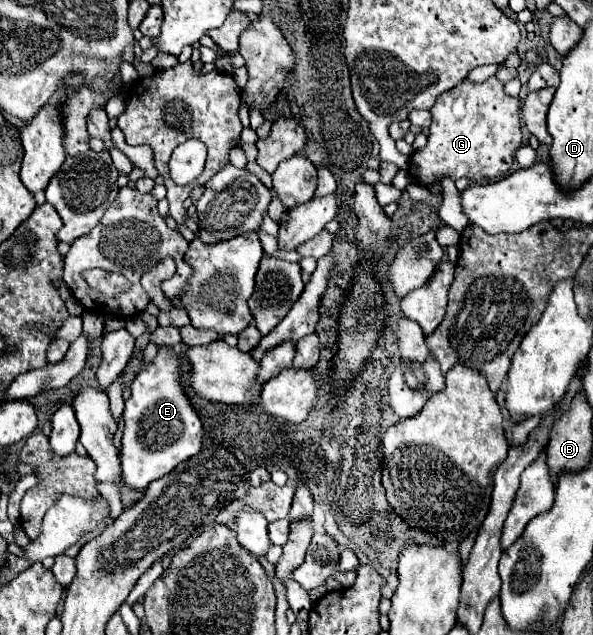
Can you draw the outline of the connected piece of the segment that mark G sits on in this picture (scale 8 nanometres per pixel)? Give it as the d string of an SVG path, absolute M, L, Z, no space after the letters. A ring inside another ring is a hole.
M495 75L483 83L461 81L435 101L431 115L433 123L425 149L415 151L409 159L409 175L415 177L419 185L429 187L445 175L451 179L471 177L473 181L499 179L511 169L515 153L521 147L519 99L505 95L503 83L497 81Z

